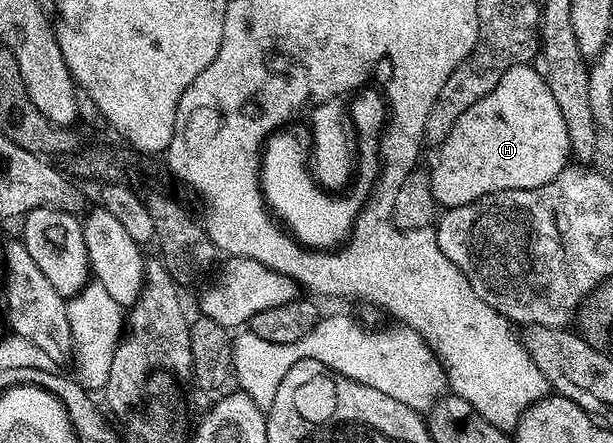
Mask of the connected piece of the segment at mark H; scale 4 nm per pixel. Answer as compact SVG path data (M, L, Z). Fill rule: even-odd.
M530 64L508 68L508 72L500 76L500 84L496 84L496 88L492 88L484 100L476 100L476 104L472 104L472 108L468 108L468 112L456 120L452 132L448 132L448 140L437 147L438 159L429 175L432 196L438 201L439 207L472 204L484 196L505 190L540 188L540 184L556 180L556 176L571 161L568 128L564 124L564 116L560 116L560 104L556 104L556 96L552 96L543 71L534 68Z

